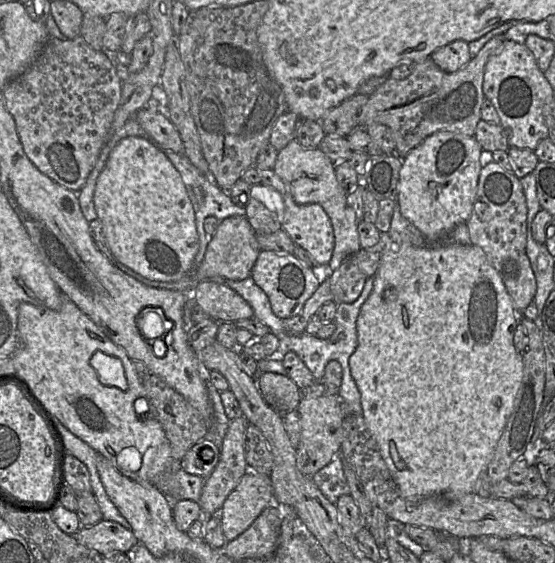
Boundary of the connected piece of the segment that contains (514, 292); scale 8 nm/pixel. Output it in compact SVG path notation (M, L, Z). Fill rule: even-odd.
M492 161L482 167L467 228L471 245L480 247L500 275L514 310L521 312L533 300L536 279L526 255L527 206L520 180Z

